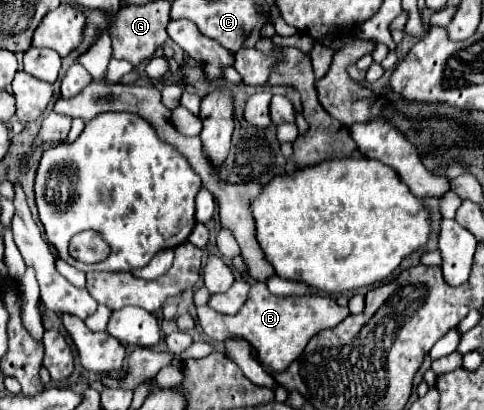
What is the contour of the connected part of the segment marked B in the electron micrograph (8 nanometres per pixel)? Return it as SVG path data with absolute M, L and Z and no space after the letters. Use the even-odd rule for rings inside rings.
M253 283L249 301L237 315L223 315L211 307L199 307L199 323L203 331L211 339L227 339L229 335L245 337L259 353L261 365L267 371L283 371L287 369L305 349L309 339L317 335L321 329L331 329L339 325L349 315L347 307L339 307L335 299L327 299L321 295L307 295L307 297L279 297L269 293L265 283Z

